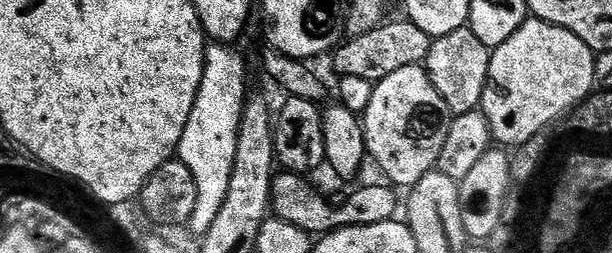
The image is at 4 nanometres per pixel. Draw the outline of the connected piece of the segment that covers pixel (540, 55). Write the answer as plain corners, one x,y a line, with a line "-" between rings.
529,17
524,20
524,23
518,30
510,36
506,42
502,45
498,45
492,51
492,60
490,61
490,69
488,70
488,84
484,87
484,102
482,104
482,110
484,117
488,122
490,129
492,130
493,140
500,145
508,145
504,143
523,143
528,145
537,138
539,131
543,127
548,127
556,118
567,116
569,112
575,108
576,104
584,102
589,95
593,94
596,87
596,55
590,50
586,44
578,37
574,37
574,33
570,33
566,29
562,29
558,25
550,25
546,21
535,17

